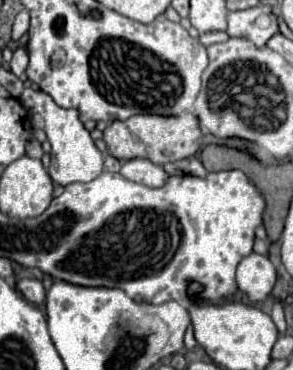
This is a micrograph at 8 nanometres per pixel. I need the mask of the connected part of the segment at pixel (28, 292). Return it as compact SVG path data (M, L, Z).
M34 278L20 280L20 282L18 282L18 290L20 290L20 294L22 294L28 302L32 302L32 304L36 304L36 306L44 304L44 300L46 300L46 290L44 290L44 286L42 286L40 280L34 280Z

